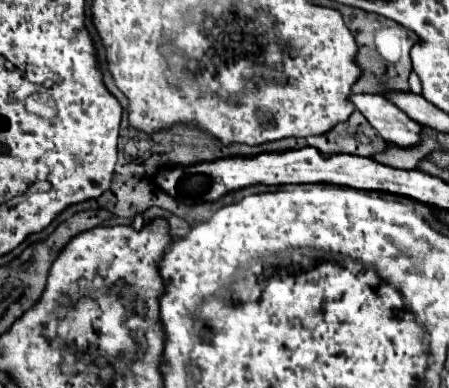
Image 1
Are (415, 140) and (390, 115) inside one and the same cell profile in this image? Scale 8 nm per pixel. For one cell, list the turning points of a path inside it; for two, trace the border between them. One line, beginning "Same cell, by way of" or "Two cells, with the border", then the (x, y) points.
Same cell, by way of (408, 137)

